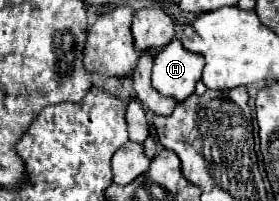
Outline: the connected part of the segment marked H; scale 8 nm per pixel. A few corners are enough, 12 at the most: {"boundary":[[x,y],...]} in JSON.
{"boundary":[[175,37],[155,57],[153,87],[185,101],[203,55]]}

